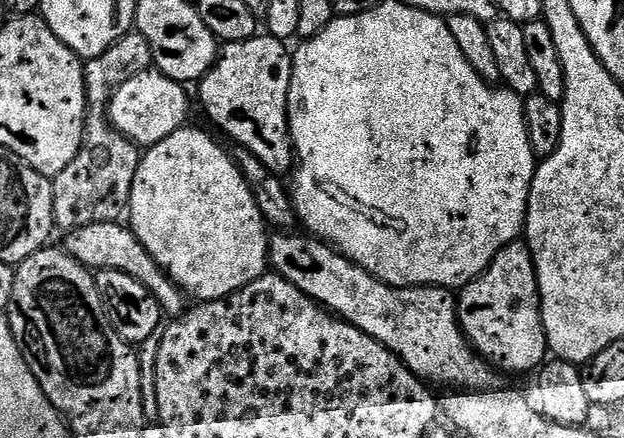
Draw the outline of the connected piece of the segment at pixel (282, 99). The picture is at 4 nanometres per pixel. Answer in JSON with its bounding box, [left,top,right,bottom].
[200,35,295,175]

